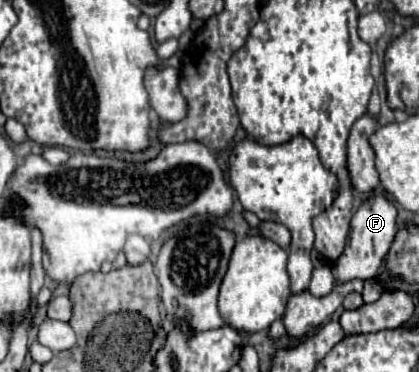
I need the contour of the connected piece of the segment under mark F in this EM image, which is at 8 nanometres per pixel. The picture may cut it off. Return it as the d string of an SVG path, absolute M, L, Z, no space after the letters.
M376 190L370 198L360 202L360 206L354 212L352 222L350 222L350 232L348 232L344 254L332 264L332 274L336 280L340 280L340 284L354 280L354 278L368 280L368 278L376 276L378 268L382 266L382 262L398 234L396 214L398 214L396 206L386 198L386 194L382 190Z

